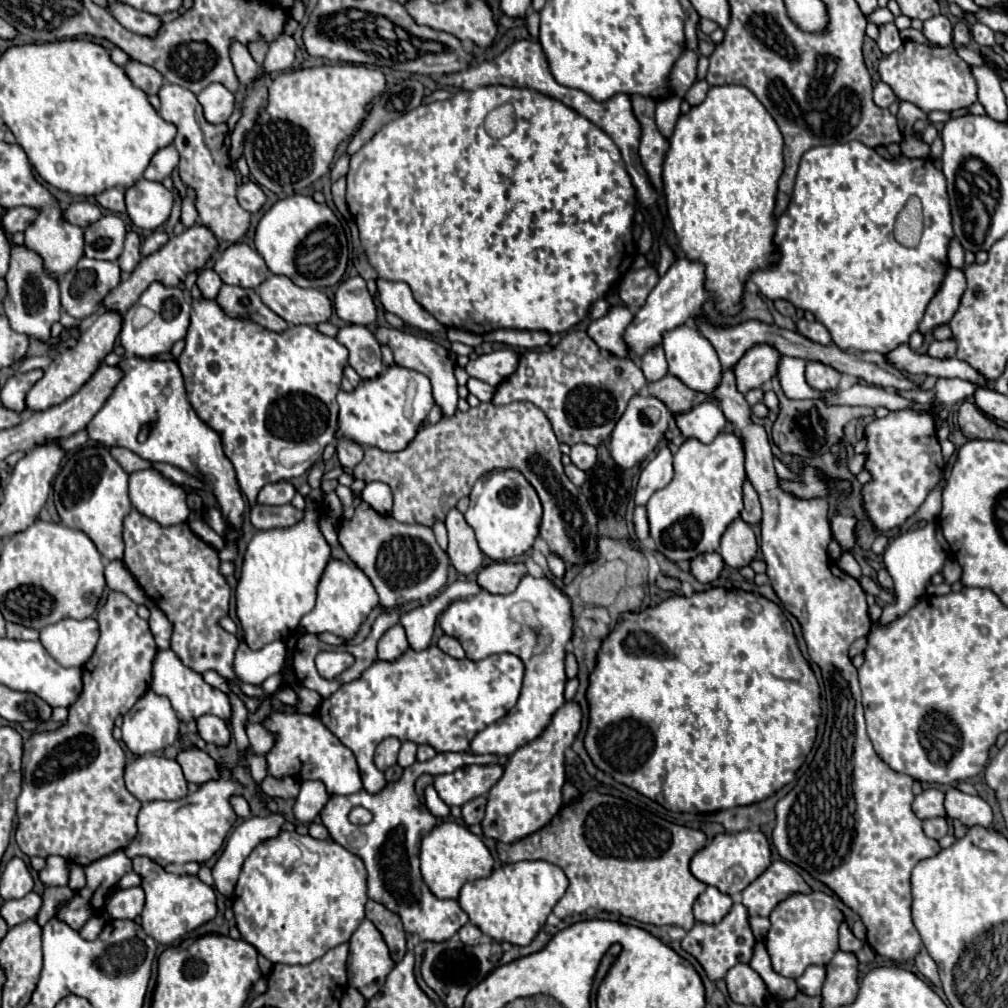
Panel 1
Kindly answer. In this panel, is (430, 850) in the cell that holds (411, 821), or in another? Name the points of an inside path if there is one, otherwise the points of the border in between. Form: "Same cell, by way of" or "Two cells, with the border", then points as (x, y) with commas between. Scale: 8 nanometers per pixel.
Two cells, with the border (426, 832), (420, 845), (420, 871), (423, 880), (437, 898), (458, 900)

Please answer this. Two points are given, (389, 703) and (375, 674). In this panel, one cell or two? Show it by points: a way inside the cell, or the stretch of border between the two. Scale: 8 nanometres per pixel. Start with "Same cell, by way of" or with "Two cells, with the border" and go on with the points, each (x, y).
Same cell, by way of (385, 689)

